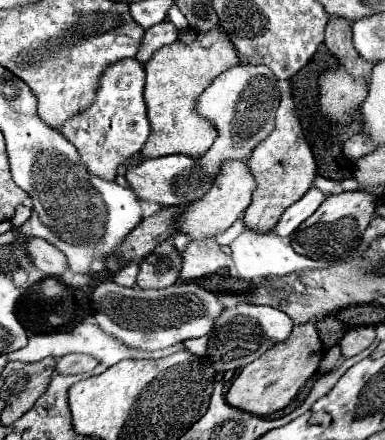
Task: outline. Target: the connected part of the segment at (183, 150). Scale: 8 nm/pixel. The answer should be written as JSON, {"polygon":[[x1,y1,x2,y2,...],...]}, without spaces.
{"polygon":[[221,27,217,31,199,31,193,43,183,43,181,39,173,41,171,45,161,47,153,53,153,57,145,63,145,105,151,123,151,135,141,149,141,159,155,159,163,155,193,155,199,159,205,155,203,151,209,149,217,139,217,129,207,119,197,115,197,95,213,83,213,79,227,69,239,63,239,55,223,33]]}

